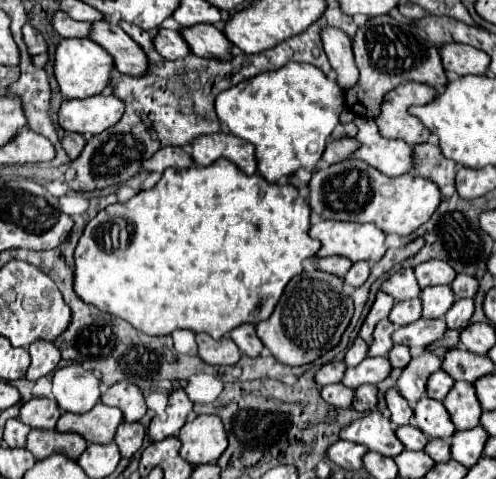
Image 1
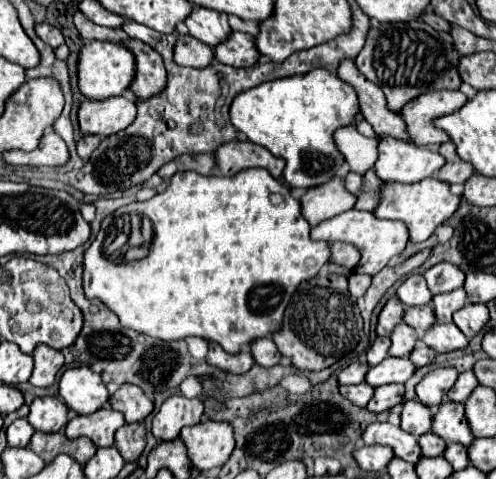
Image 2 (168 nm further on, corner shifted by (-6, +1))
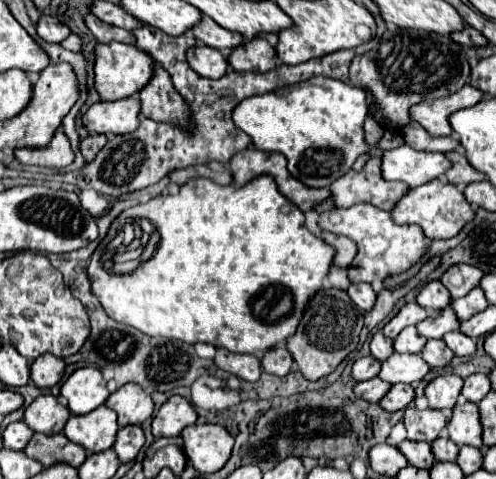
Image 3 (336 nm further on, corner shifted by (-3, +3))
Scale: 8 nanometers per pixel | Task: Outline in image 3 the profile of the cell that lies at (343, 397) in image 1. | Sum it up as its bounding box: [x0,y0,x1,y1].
[353,377,389,403]

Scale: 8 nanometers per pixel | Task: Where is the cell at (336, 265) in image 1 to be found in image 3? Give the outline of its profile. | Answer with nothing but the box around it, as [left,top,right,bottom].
[323,231,357,267]

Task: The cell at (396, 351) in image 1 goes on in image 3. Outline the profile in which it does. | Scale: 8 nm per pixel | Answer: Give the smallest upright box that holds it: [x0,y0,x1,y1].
[419,339,453,369]

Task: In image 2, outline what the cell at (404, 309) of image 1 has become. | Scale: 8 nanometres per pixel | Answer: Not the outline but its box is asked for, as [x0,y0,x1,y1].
[404,305,436,333]

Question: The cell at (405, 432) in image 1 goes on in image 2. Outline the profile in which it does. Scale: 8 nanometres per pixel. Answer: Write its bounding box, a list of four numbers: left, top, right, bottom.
[420,433,446,457]

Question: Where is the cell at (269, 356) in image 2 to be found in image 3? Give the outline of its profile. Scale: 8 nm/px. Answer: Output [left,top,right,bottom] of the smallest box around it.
[261,345,293,377]

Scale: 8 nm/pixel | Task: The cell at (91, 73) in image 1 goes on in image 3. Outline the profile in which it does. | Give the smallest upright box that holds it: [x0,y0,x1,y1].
[95,43,155,101]

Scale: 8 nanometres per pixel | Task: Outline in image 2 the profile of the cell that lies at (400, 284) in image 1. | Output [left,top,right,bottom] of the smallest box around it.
[398,275,432,307]

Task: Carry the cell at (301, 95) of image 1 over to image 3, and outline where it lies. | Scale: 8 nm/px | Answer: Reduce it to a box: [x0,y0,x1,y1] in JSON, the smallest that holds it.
[233,77,369,187]

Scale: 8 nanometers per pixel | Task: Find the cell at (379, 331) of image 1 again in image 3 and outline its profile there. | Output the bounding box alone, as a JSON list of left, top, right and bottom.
[395,325,427,353]

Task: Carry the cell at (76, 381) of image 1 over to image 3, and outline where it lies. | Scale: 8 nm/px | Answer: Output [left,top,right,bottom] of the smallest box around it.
[61,367,109,415]

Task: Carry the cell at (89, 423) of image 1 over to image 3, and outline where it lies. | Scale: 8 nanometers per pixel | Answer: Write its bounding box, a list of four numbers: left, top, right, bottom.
[63,405,119,453]

